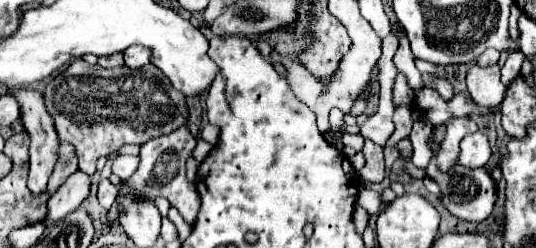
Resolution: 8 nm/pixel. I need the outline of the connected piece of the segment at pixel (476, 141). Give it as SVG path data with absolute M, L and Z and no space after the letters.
M481 131L471 133L461 141L459 163L463 167L469 167L469 169L485 167L489 157L491 157L491 145L487 141L487 135L483 135Z

